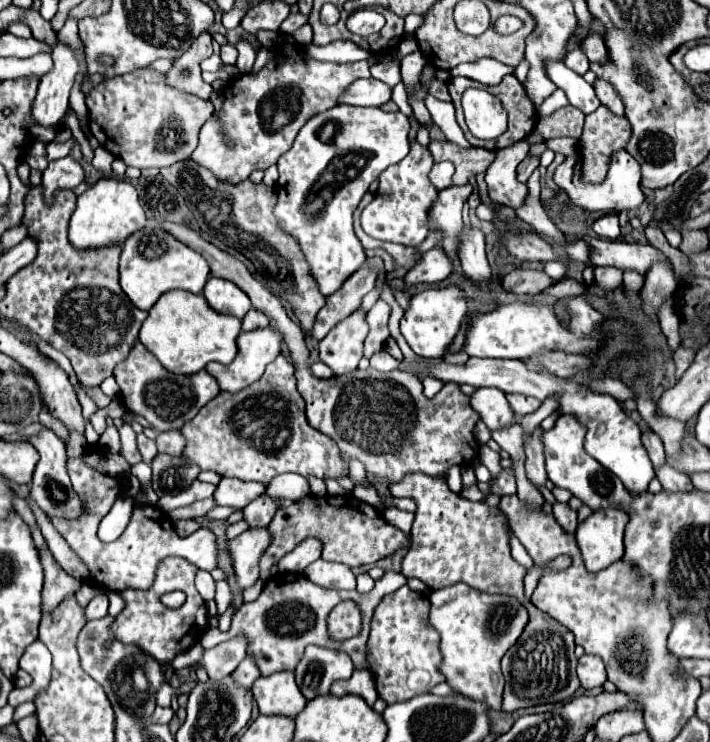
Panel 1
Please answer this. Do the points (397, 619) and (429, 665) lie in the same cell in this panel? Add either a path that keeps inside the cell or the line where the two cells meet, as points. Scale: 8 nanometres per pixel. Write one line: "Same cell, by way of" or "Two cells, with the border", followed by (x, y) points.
Same cell, by way of (421, 652)

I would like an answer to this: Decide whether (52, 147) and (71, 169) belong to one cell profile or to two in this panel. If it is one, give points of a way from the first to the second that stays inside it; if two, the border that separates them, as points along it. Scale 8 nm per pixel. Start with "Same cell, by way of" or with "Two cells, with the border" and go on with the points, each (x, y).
Two cells, with the border (50, 161), (58, 160), (59, 158), (65, 158), (65, 156), (70, 156)

